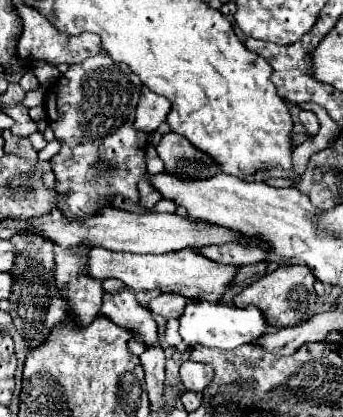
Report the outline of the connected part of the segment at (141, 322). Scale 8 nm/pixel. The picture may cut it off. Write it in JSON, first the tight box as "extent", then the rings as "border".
{"extent":[100,287,158,347],"border":[[[124,287],[124,291],[110,295],[104,293],[104,303],[100,309],[102,315],[106,315],[108,319],[112,319],[116,325],[132,331],[134,337],[142,339],[144,345],[148,347],[148,343],[158,339],[158,325],[152,317],[152,313],[148,309],[144,309],[132,291],[128,291]]]}

